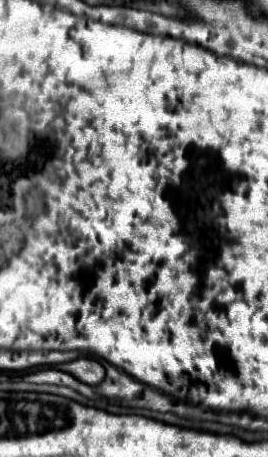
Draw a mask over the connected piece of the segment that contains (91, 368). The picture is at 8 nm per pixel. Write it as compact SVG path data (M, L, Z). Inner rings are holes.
M77 358L73 362L67 362L67 364L55 366L55 368L75 376L79 382L89 384L89 386L101 384L103 376L105 376L105 368L97 360L91 360L91 358Z

